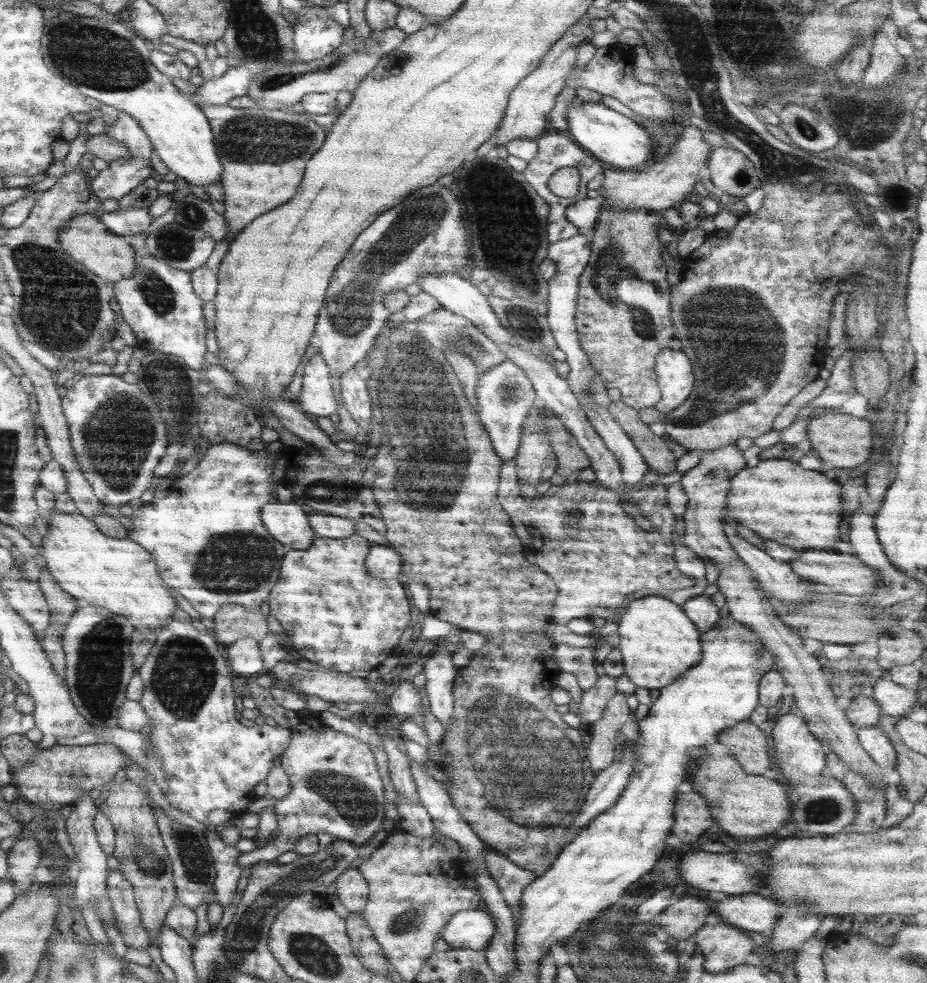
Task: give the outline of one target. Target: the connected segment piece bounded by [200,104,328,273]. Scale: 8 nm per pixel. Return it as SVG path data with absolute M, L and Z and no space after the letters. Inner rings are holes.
M201 104L200 108L209 118L214 135L216 152L223 166L220 183L225 194L224 216L229 226L227 237L216 242L205 266L218 272L220 263L228 252L232 239L250 224L254 218L274 210L288 202L296 194L296 186L302 182L306 162L324 142L327 128L318 125L306 112L234 108L228 105ZM238 162L246 166L238 166Z

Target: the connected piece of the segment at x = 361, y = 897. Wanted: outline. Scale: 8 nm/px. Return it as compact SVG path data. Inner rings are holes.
M349 869L336 880L335 894L350 913L362 914L368 902L369 888L358 869Z

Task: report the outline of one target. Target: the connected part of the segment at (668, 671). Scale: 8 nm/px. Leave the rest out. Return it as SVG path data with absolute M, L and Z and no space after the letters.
M704 593L690 598L681 606L665 597L654 595L630 601L618 620L620 626L617 630L620 638L617 649L623 658L625 675L637 687L650 690L660 690L672 684L674 678L682 676L682 672L700 660L700 632L708 632L710 626L720 622L718 610L712 597Z

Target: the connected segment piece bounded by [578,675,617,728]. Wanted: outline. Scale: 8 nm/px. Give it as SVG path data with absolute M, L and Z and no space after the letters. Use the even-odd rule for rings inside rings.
M602 675L592 688L583 691L582 698L578 702L578 714L583 728L603 717L608 701L617 693L615 682L615 678Z

